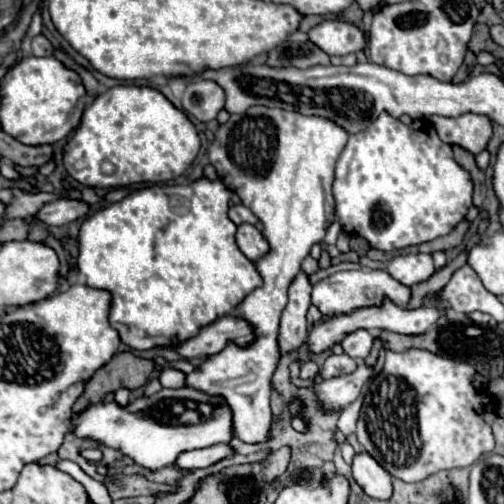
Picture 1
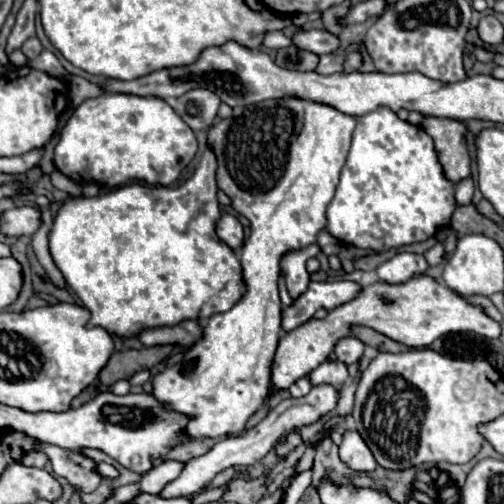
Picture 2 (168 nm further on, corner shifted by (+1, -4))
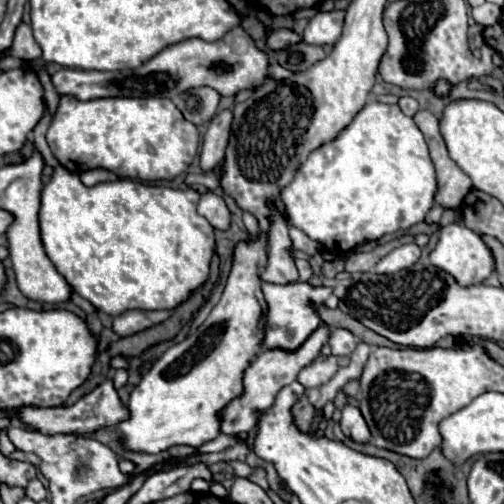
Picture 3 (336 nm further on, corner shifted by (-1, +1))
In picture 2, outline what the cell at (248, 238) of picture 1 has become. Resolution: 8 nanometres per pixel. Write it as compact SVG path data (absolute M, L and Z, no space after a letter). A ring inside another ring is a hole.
M222 212L218 222L216 222L216 234L222 242L226 242L230 248L240 248L242 240L244 240L244 232L242 232L242 224L238 222L236 216Z

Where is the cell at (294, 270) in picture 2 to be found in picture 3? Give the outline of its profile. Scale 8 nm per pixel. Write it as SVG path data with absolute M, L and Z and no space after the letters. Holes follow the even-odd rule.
M274 209L274 219L270 225L270 253L268 267L262 273L262 281L276 285L292 285L298 283L298 269L294 263L294 247L288 235L288 223Z

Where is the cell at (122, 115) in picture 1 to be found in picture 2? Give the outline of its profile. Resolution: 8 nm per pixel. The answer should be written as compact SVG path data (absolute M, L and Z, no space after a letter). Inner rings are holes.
M100 94L96 98L84 100L74 108L72 116L64 124L54 148L56 168L70 180L84 182L102 182L102 186L114 188L124 186L130 180L142 180L148 184L170 186L176 182L180 172L190 164L198 152L198 142L188 124L160 98L136 98L132 94Z

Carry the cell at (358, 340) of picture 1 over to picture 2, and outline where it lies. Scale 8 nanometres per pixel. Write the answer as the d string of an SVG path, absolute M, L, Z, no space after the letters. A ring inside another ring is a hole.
M346 336L346 338L342 338L342 340L334 346L336 358L338 358L340 362L344 362L344 364L354 364L354 362L358 362L360 356L362 356L362 352L364 352L364 344L362 344L358 338L354 338L354 336Z

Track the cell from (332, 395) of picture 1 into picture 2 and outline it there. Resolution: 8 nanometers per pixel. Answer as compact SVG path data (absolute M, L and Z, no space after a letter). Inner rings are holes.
M314 386L306 396L302 398L286 398L282 400L260 424L256 424L252 430L246 430L240 436L230 436L220 440L210 452L206 452L204 456L192 458L184 464L184 470L180 472L178 478L174 478L172 482L168 482L168 486L164 486L164 490L160 490L160 498L178 498L178 496L190 496L190 494L198 494L200 490L206 488L206 484L220 474L226 468L234 468L234 466L252 466L258 460L262 460L278 442L278 438L284 432L292 432L292 430L300 430L312 422L316 422L322 414L330 412L336 408L338 402L338 390L334 386Z

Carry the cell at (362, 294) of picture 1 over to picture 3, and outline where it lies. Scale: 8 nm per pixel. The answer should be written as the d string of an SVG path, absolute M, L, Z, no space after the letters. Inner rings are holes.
M264 283L264 297L268 301L268 325L266 325L266 347L282 347L296 349L306 341L306 337L318 327L318 307L334 293L332 287L316 287L310 283L294 283L294 285L272 285Z

